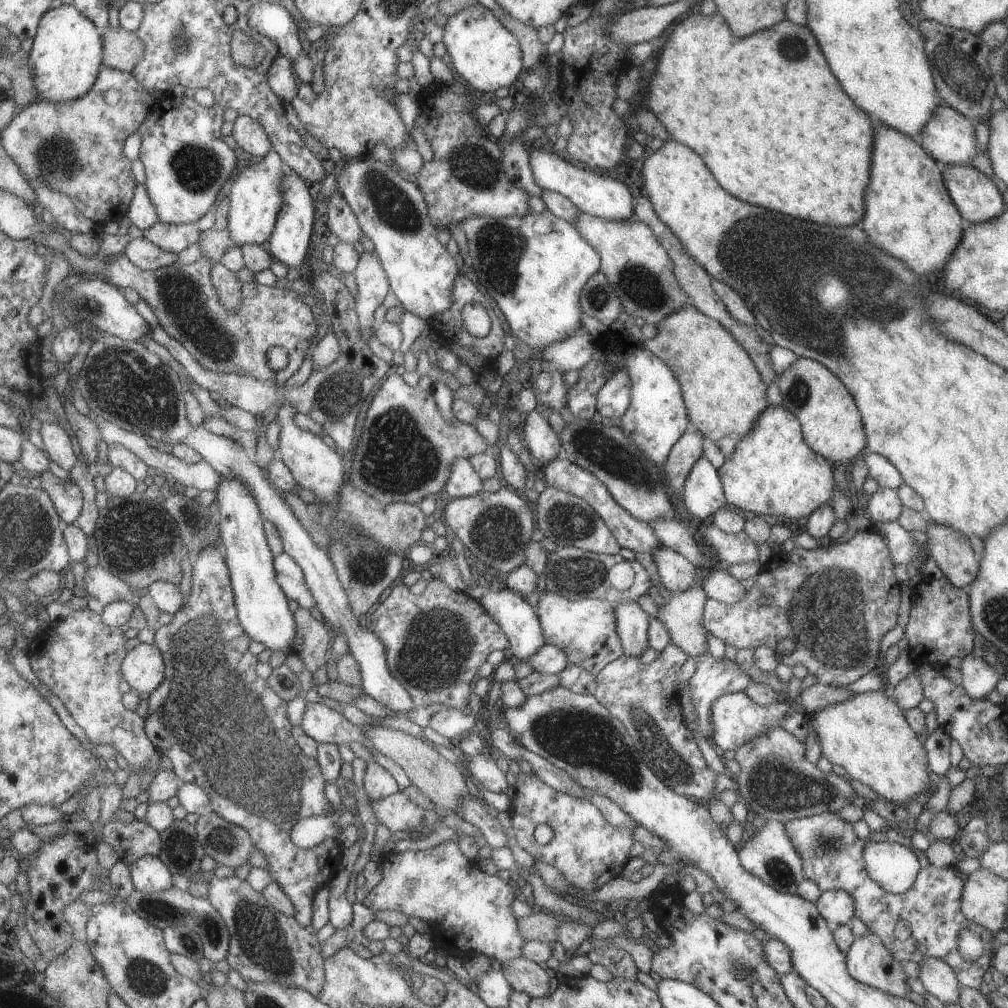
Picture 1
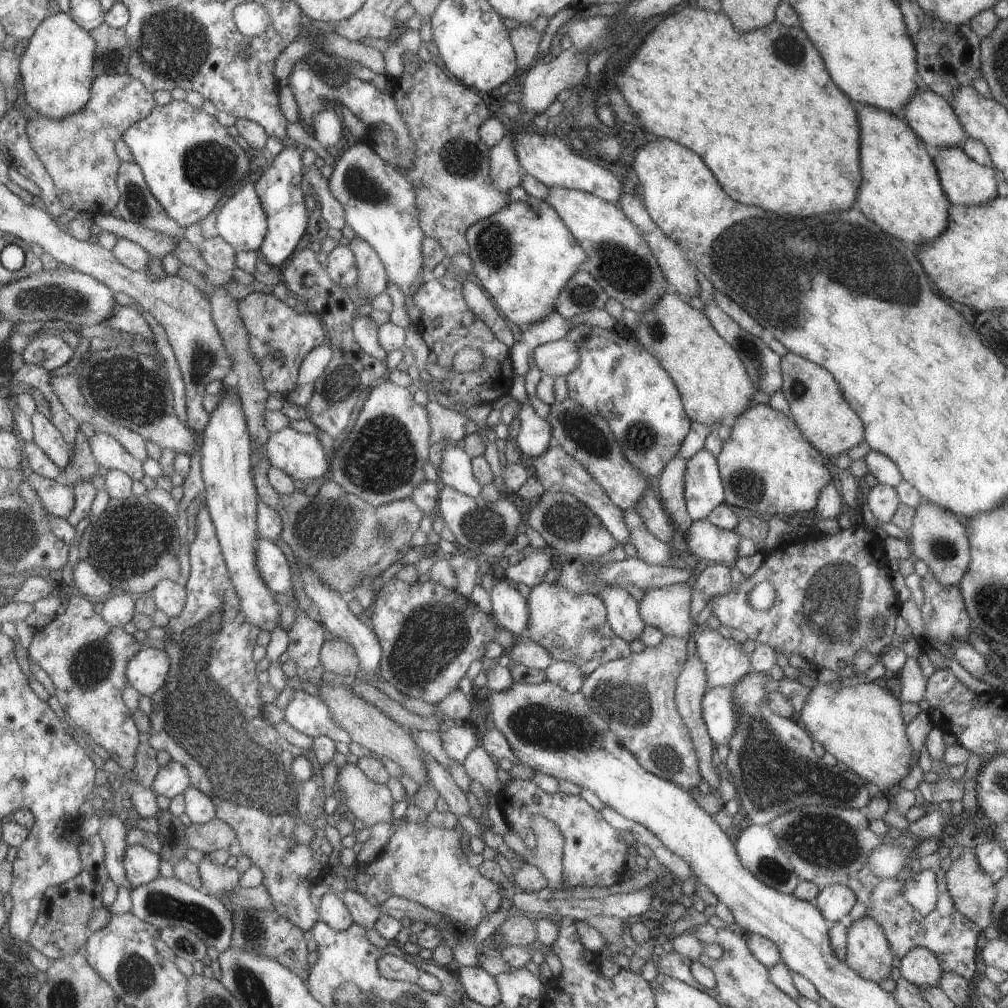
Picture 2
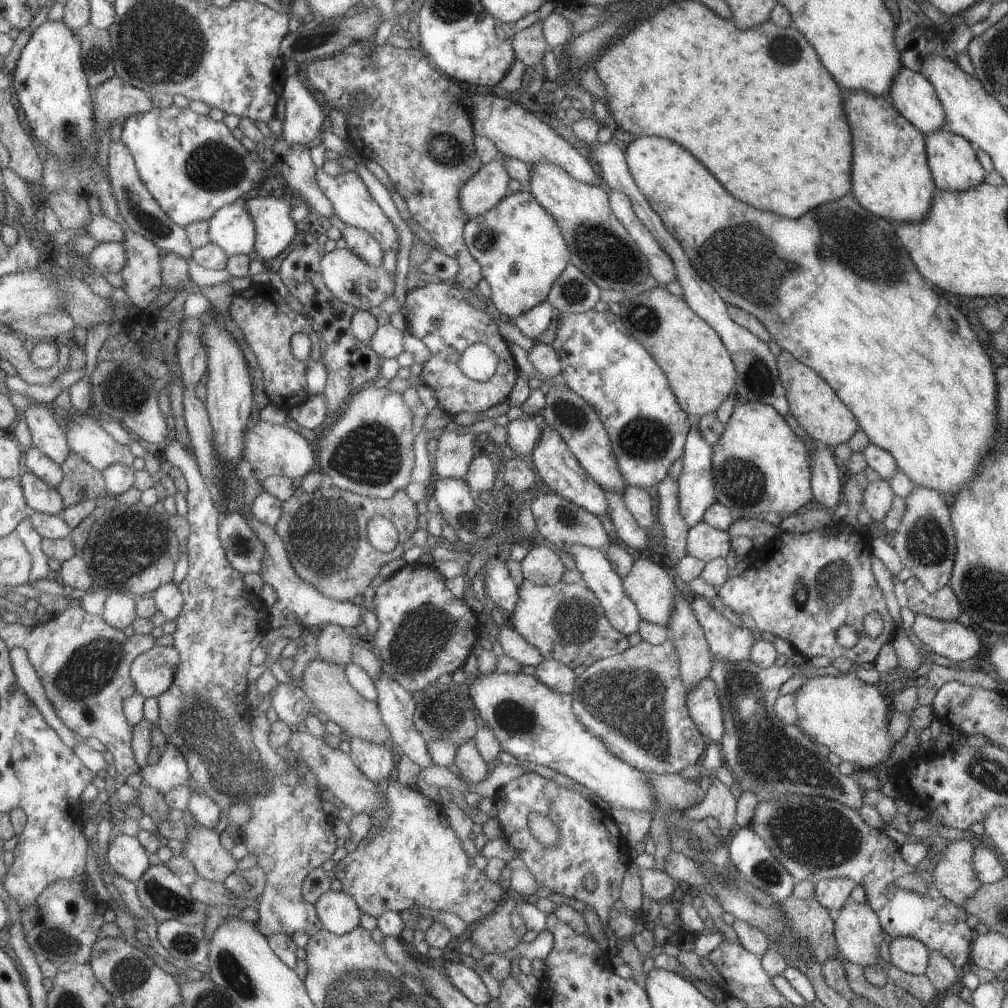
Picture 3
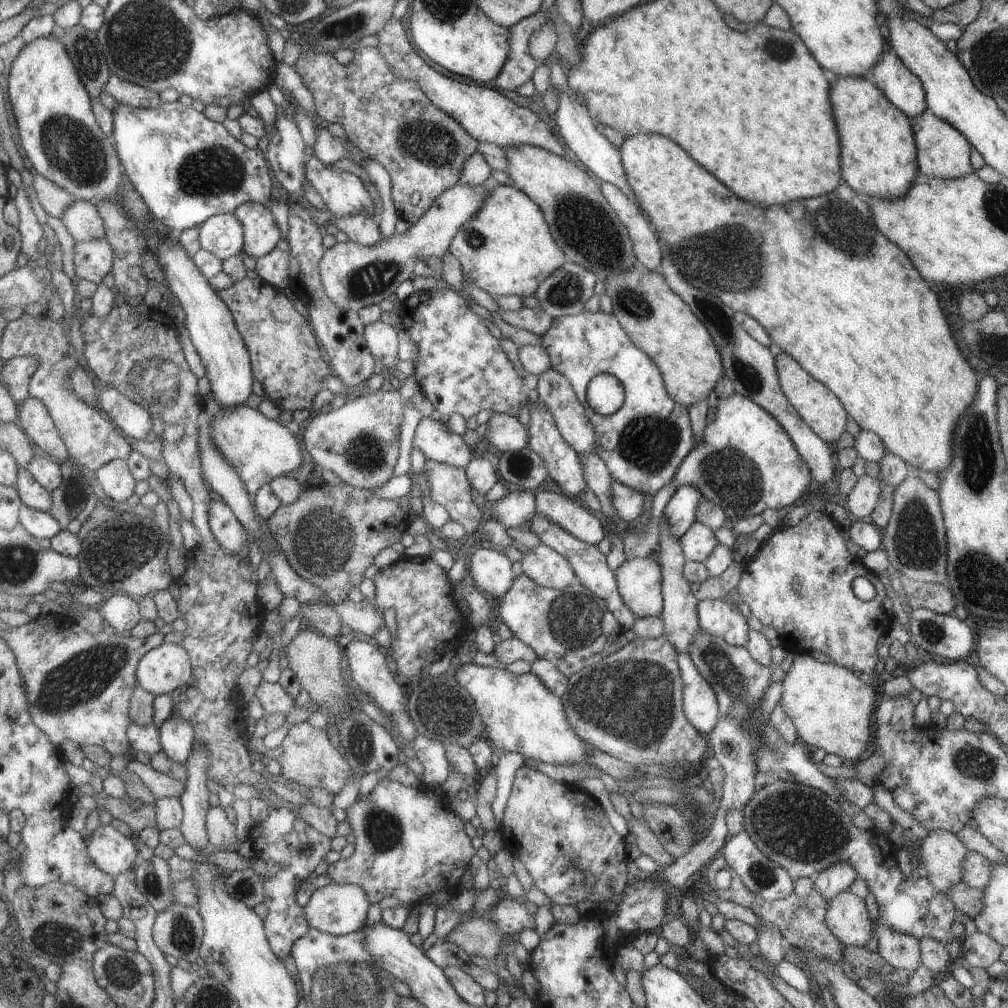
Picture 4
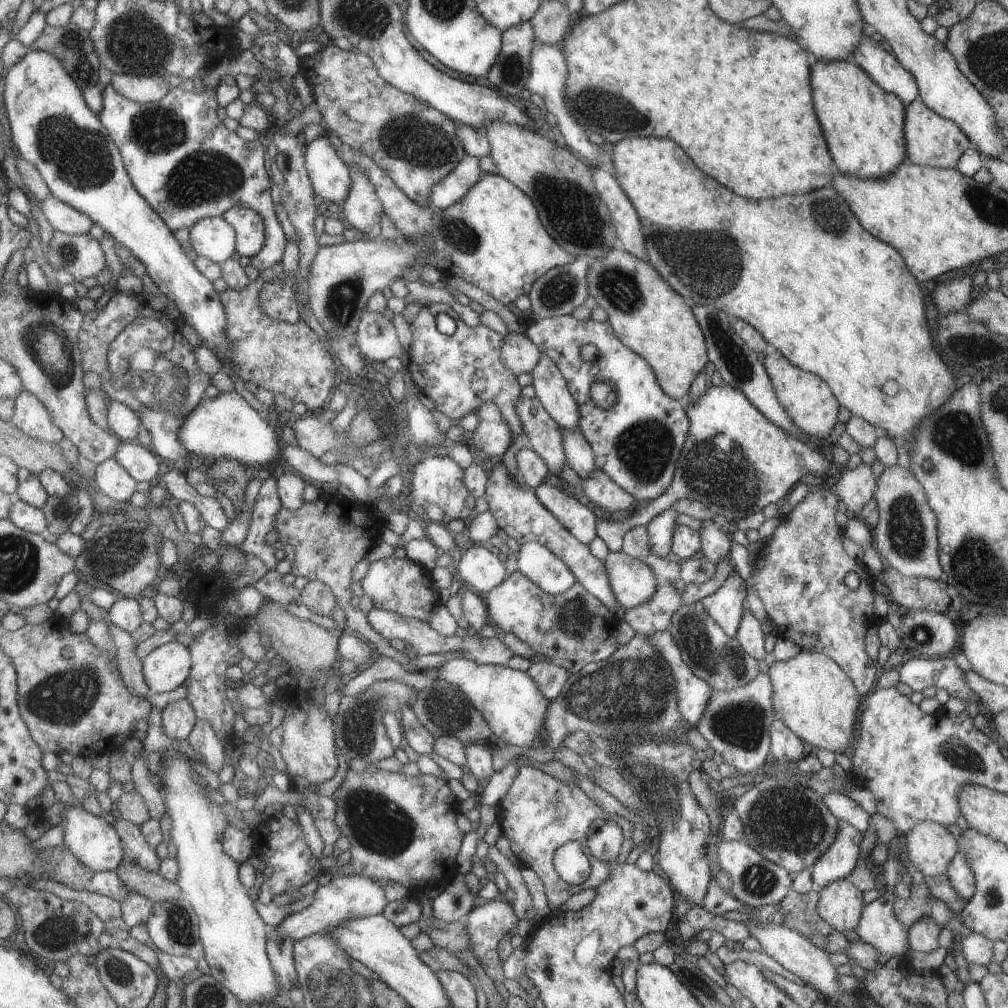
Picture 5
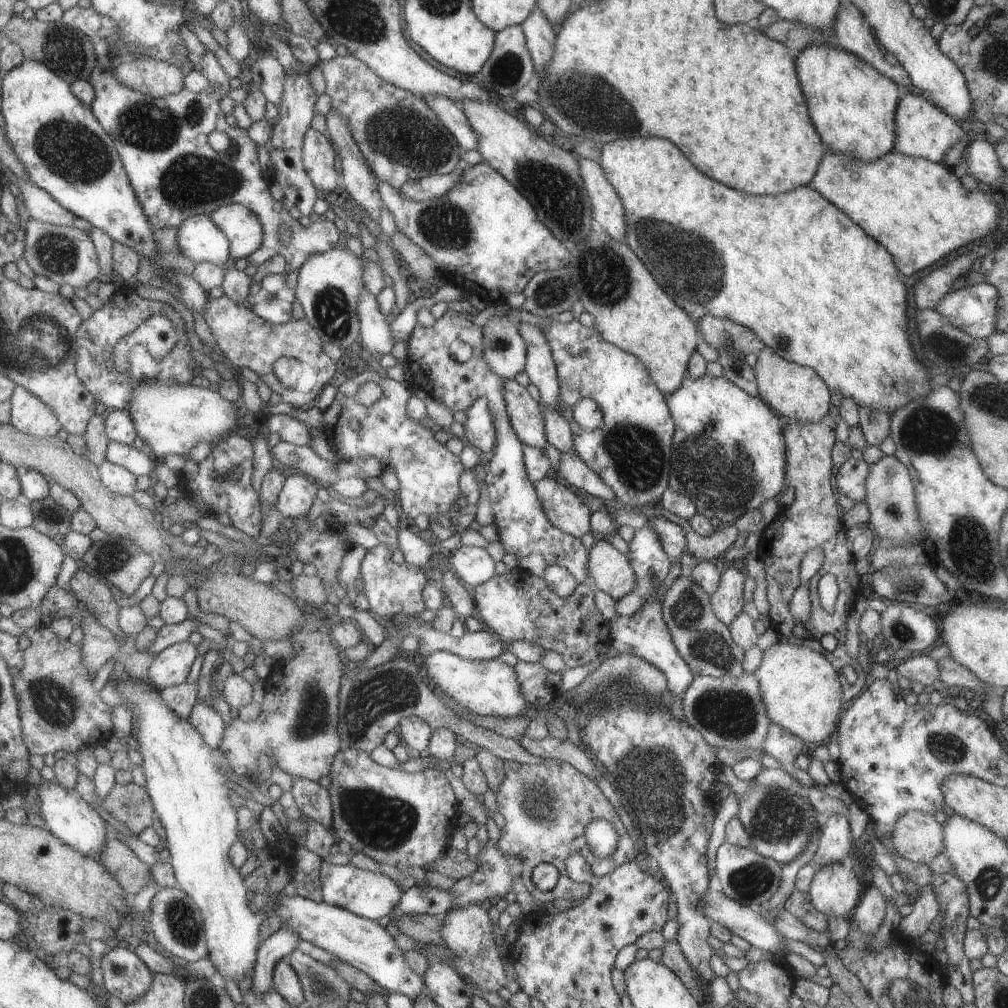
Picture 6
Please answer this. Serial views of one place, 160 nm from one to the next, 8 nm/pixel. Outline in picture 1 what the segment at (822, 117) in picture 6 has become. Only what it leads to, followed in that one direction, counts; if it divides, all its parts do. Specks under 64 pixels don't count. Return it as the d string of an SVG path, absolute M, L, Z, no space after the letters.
M868 116L873 126L873 150L871 150L869 184L865 188L863 218L859 226L865 231L871 243L878 249L902 260L911 271L923 278L930 272L942 270L943 263L952 255L962 232L969 228L968 222L960 216L957 207L947 194L937 161L929 156L916 138L889 128L886 124Z

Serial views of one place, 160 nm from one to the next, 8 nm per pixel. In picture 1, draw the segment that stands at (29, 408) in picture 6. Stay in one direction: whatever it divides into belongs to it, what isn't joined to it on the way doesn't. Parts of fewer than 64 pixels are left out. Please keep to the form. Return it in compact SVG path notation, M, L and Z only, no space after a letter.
M40 423L39 436L43 443L43 451L47 458L57 464L63 470L69 470L76 461L70 435L68 435L57 423Z

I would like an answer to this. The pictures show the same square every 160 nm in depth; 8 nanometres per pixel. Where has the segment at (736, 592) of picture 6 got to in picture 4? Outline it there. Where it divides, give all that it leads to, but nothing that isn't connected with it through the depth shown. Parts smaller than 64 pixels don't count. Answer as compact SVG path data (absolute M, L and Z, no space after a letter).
M724 599L703 600L696 605L699 627L709 636L720 638L729 646L743 648L749 636L749 627L736 603Z

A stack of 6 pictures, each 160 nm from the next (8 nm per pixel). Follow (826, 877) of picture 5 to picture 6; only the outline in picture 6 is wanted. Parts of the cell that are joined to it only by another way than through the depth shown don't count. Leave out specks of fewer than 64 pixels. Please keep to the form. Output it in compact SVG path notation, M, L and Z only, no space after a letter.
M835 813L829 815L819 826L820 835L812 864L819 868L832 862L844 862L853 840L849 832L847 817Z

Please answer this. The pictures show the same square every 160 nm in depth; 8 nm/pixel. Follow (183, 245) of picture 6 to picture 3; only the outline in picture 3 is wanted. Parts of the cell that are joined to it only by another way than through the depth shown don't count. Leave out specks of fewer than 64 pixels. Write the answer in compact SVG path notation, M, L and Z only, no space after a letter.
M243 202L218 208L207 220L208 236L227 256L247 255L253 250L254 224Z

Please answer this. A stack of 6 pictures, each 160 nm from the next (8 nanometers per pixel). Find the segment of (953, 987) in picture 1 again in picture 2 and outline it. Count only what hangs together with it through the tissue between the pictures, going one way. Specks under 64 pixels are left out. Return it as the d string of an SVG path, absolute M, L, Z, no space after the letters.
M925 947L910 948L899 958L900 976L917 988L937 985L941 971L936 956Z

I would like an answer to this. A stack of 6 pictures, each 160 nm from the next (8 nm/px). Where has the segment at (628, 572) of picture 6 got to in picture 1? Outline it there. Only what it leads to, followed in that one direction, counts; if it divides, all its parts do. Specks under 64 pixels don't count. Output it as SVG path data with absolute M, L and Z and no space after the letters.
M700 581L693 582L691 587L678 593L672 593L672 597L666 600L662 606L657 606L654 617L667 629L670 641L685 654L695 659L707 650L705 640L705 633L707 632L702 625L702 610L705 599L706 594L701 588Z

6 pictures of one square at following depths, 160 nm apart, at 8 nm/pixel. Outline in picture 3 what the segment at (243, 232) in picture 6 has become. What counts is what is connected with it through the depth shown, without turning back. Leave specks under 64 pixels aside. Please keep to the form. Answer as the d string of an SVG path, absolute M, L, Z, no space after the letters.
M256 197L242 202L254 224L253 250L266 262L293 240L296 223L288 216L293 202L273 197Z

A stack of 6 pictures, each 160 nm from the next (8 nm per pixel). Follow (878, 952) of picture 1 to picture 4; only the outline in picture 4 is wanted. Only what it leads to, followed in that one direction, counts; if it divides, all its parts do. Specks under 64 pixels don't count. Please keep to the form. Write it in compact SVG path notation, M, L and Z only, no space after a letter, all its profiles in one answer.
M848 888L829 899L824 916L827 928L841 945L863 947L872 937L872 924L864 900Z

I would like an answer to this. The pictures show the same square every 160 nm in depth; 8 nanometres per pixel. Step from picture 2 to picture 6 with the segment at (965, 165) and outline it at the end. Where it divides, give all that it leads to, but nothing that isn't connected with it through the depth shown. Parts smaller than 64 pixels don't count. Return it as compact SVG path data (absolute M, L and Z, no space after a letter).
M902 91L895 114L895 136L893 150L910 157L923 157L939 163L943 153L958 140L967 140L966 127L920 96Z

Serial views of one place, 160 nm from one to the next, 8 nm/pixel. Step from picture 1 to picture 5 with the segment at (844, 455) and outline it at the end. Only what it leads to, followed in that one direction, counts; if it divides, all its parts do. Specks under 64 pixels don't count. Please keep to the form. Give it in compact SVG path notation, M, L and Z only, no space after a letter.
M777 349L763 358L762 365L771 381L776 399L796 428L819 440L831 435L833 425L838 421L837 407L839 404L832 390L823 380L813 373L793 366Z

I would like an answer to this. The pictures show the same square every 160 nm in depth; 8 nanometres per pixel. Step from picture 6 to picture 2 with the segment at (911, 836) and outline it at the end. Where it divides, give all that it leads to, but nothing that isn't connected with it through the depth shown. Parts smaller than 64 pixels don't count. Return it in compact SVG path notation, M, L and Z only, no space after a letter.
M964 849L953 859L944 879L954 907L980 930L990 926L991 905L996 895L994 882L979 868L974 851Z

